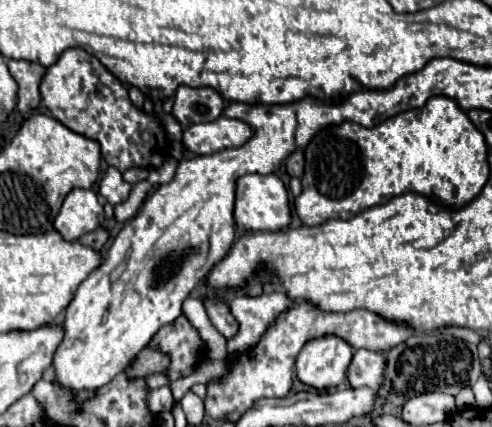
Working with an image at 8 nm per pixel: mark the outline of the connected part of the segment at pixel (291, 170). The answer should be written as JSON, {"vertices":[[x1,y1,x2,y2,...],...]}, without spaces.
{"vertices":[[294,150,286,158,286,172,290,176,296,176,296,178,302,176,302,172,304,172,304,154,302,154,302,150]]}

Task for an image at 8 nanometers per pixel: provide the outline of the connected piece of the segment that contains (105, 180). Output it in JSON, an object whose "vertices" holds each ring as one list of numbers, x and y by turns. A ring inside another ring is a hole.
{"vertices":[[108,168,104,173,100,183,98,193,104,196,112,206,124,202,132,190,132,184,124,182,122,174,116,168]]}

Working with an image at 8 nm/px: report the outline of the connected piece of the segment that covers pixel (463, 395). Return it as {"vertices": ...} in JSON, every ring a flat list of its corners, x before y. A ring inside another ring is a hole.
{"vertices":[[462,388,458,394,456,394,456,408,458,410,466,410,466,408,474,408,476,406,476,400,474,400,474,394,470,388]]}

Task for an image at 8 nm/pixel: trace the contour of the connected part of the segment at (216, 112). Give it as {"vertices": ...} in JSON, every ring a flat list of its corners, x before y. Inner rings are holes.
{"vertices":[[180,86,174,94,174,106,172,116,182,126,192,126,198,122,212,122,216,120,224,110,224,98,204,86,204,88,192,88,192,86]]}

